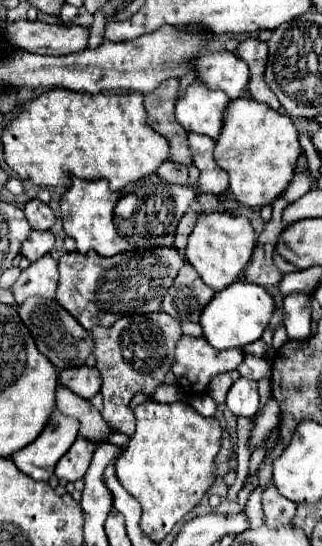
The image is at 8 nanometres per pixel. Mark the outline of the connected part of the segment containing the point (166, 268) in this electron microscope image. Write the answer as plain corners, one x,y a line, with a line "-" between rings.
175,248
135,250
111,258
103,258
97,252
67,252
59,258
61,278
57,286
57,302
87,330
93,326
111,326
119,316
159,310
161,300
181,266
183,256

